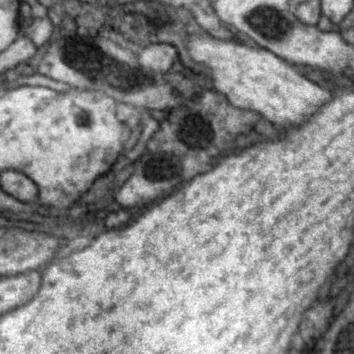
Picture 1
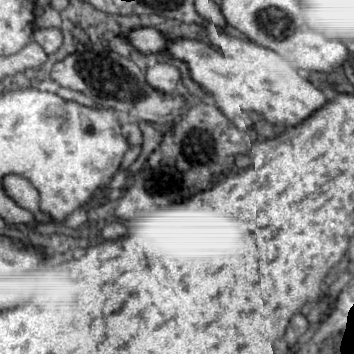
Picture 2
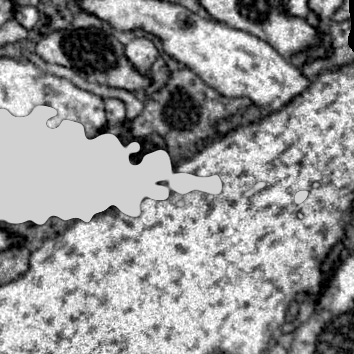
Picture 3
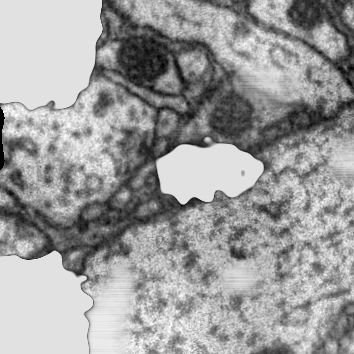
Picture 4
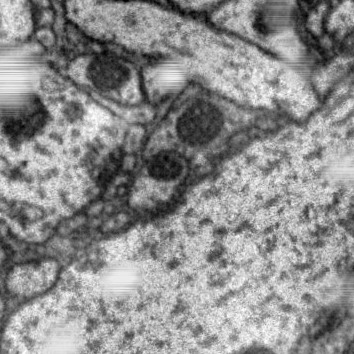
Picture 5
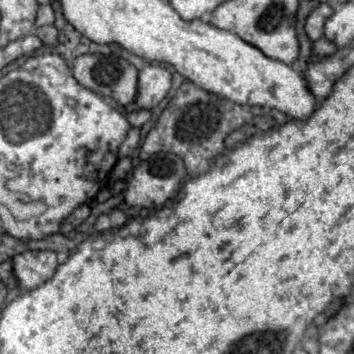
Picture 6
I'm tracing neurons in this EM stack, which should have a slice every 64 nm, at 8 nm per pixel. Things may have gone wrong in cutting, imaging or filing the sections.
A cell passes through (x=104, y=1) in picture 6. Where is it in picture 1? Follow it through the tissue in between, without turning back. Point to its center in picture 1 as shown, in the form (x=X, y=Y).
(x=253, y=79)

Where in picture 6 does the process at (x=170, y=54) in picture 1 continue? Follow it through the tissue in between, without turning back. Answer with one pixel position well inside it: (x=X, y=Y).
(x=155, y=82)

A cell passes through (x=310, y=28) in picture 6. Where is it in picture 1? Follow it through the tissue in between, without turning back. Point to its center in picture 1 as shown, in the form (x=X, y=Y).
(x=309, y=12)

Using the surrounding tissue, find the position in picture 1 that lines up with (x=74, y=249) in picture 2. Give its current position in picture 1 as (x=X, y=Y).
(x=78, y=241)

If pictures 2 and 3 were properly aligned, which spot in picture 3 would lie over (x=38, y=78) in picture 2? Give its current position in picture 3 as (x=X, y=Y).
(x=20, y=53)

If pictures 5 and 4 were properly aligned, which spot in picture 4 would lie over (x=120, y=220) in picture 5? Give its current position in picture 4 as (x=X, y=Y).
(x=148, y=210)

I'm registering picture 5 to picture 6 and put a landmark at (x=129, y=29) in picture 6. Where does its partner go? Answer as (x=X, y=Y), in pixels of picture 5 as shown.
(x=126, y=32)

